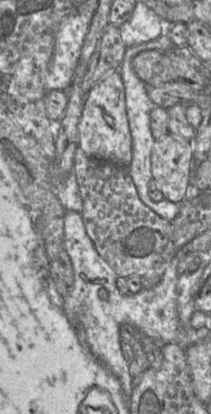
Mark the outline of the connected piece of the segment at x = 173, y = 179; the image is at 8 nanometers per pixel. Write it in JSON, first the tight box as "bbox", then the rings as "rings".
{"bbox":[151,133,192,203],"rings":[[[168,133],[155,140],[151,154],[152,178],[165,199],[180,203],[190,191],[192,141]]]}

